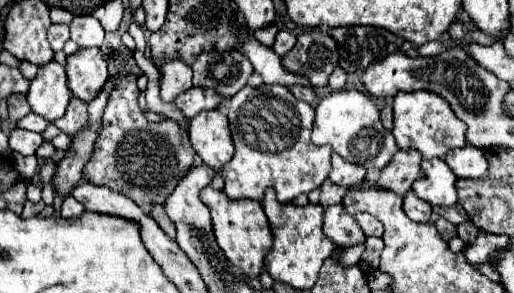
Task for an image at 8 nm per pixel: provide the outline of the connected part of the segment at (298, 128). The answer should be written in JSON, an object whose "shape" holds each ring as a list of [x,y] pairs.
{"shape":[[[261,85],[261,87],[245,87],[237,95],[231,97],[227,105],[227,117],[229,117],[229,129],[235,143],[235,155],[233,159],[223,165],[221,175],[225,179],[225,193],[229,199],[263,199],[263,191],[267,187],[273,187],[277,191],[277,199],[281,203],[293,201],[301,193],[311,193],[315,187],[319,187],[331,169],[331,149],[329,145],[313,145],[311,143],[311,125],[315,119],[315,109],[293,97],[287,87],[281,85]]]}

